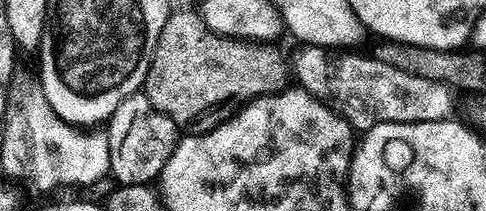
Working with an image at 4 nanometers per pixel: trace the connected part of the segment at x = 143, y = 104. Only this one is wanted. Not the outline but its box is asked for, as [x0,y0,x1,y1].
[106,93,178,185]

